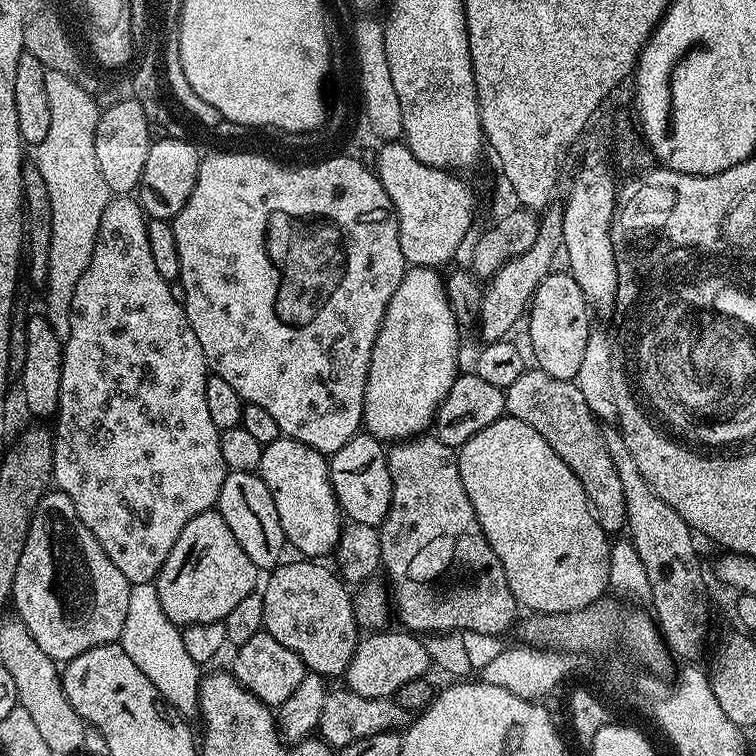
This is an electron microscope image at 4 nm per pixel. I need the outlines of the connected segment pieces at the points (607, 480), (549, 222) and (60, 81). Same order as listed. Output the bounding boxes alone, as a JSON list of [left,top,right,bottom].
[[504,366,625,533],[478,206,563,341],[34,71,110,342]]

